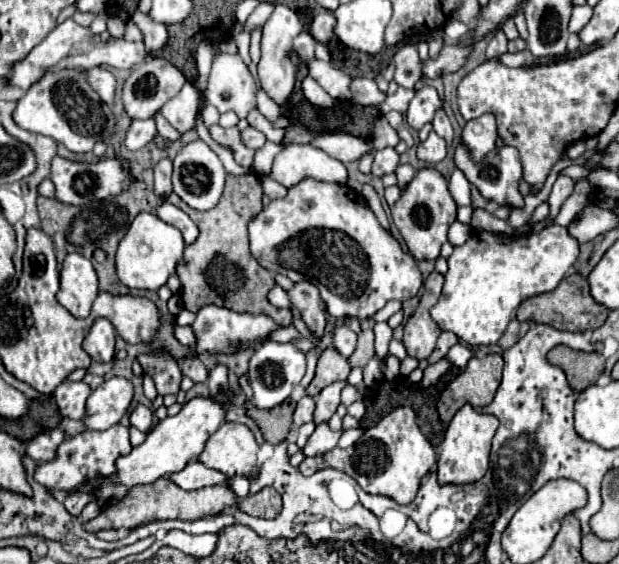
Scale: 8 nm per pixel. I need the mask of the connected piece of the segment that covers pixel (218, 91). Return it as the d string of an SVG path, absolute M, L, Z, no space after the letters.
M221 53L213 61L205 97L219 113L235 111L239 119L245 119L255 107L255 93L257 81L239 55Z

